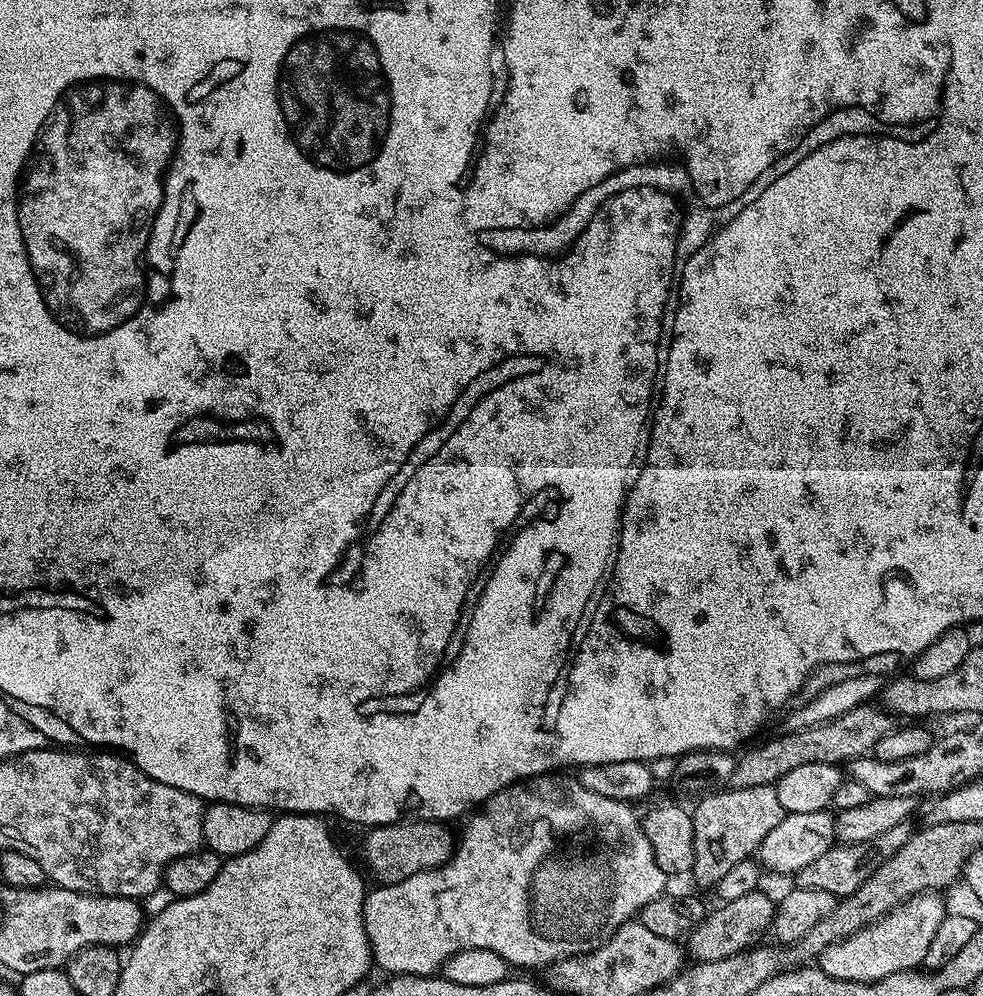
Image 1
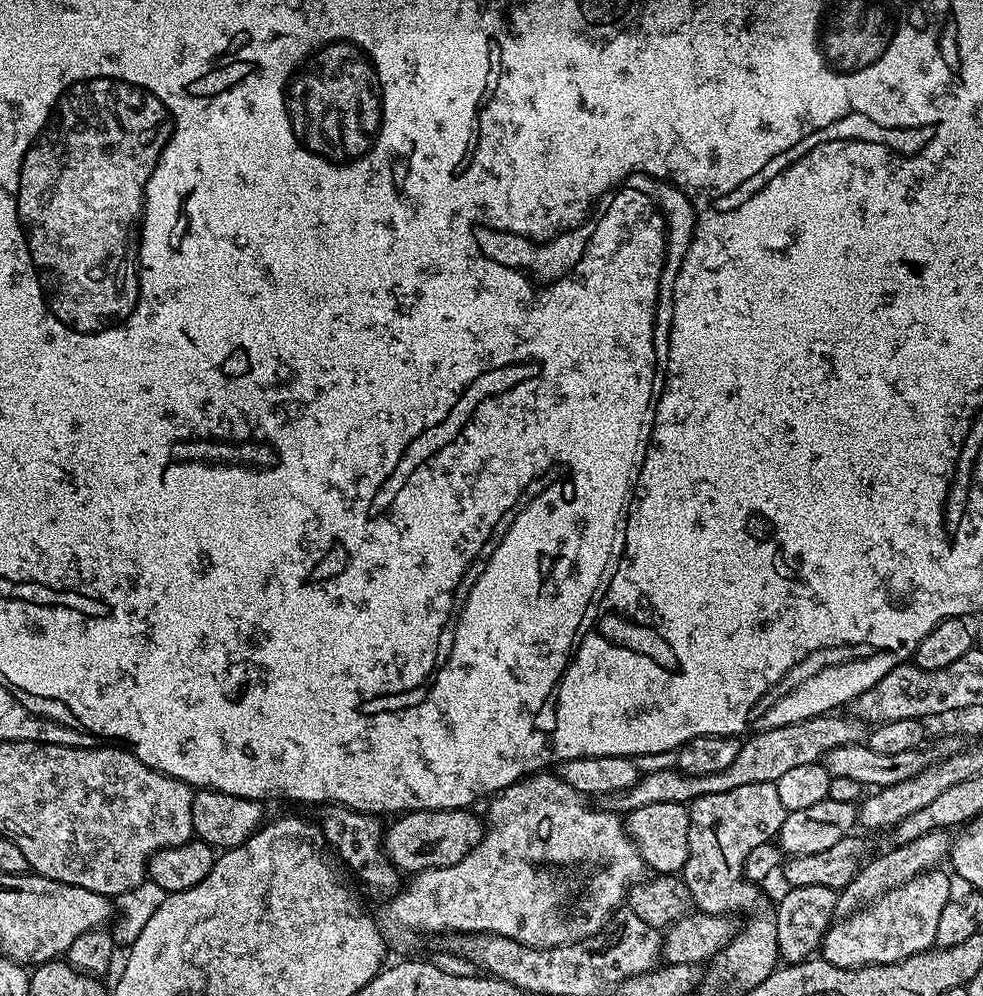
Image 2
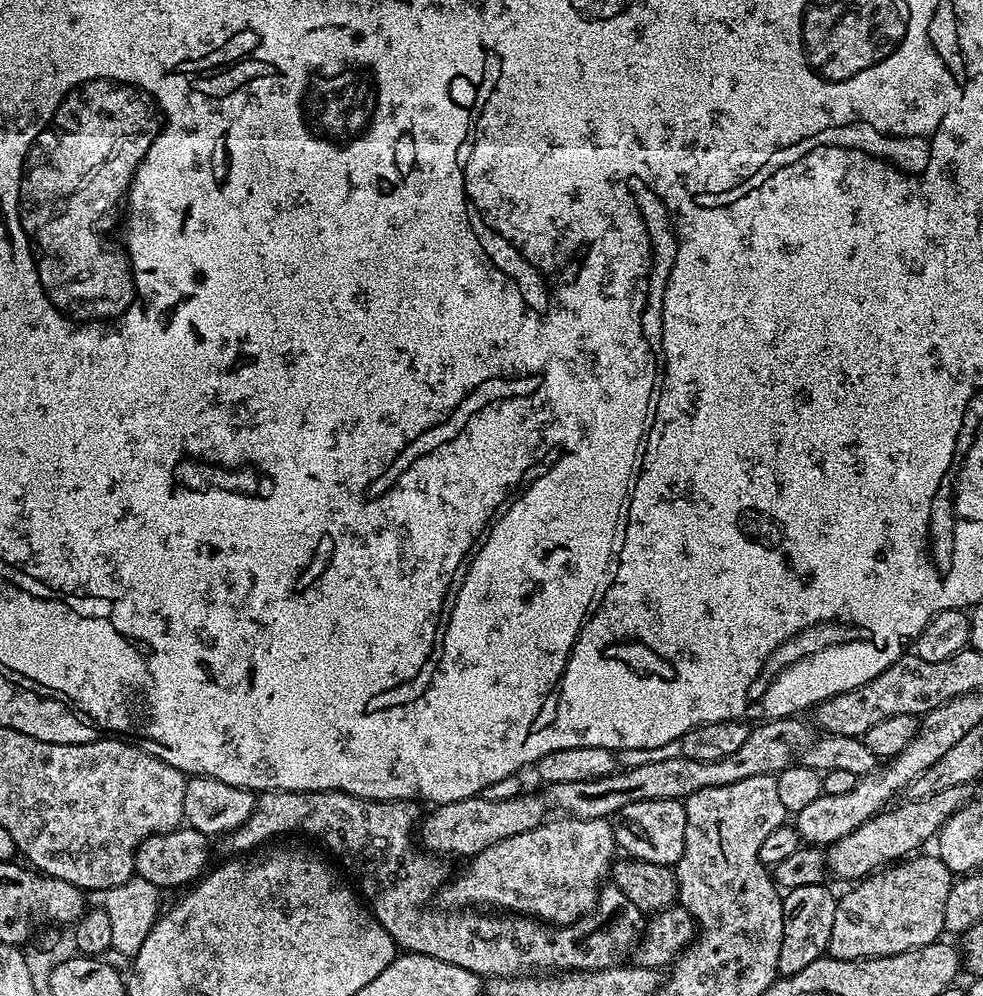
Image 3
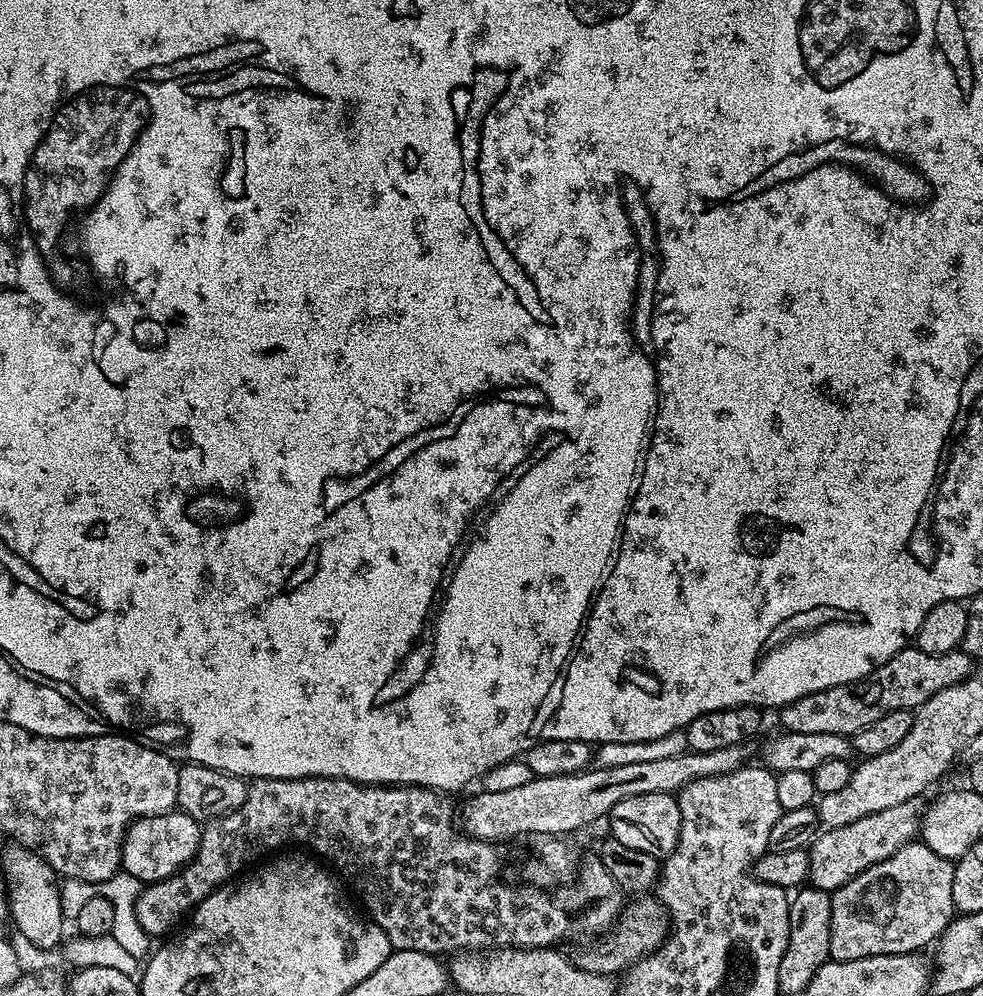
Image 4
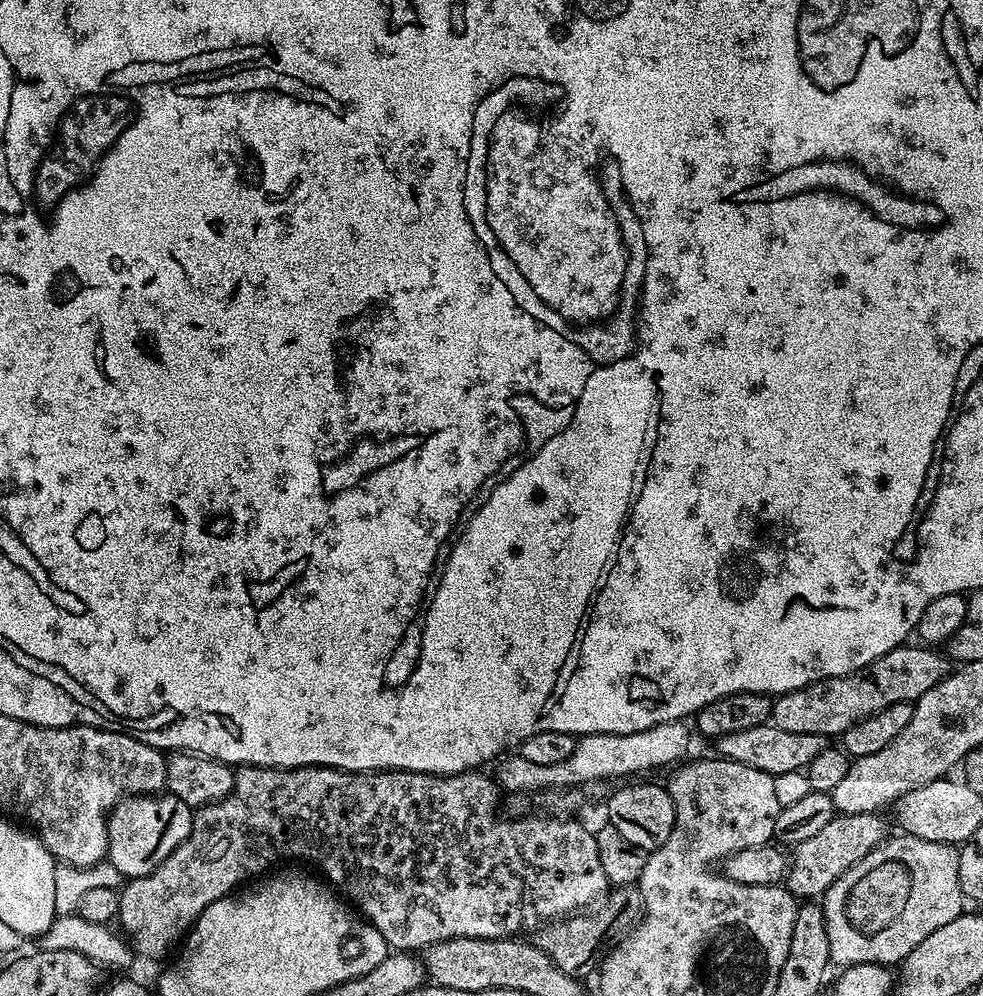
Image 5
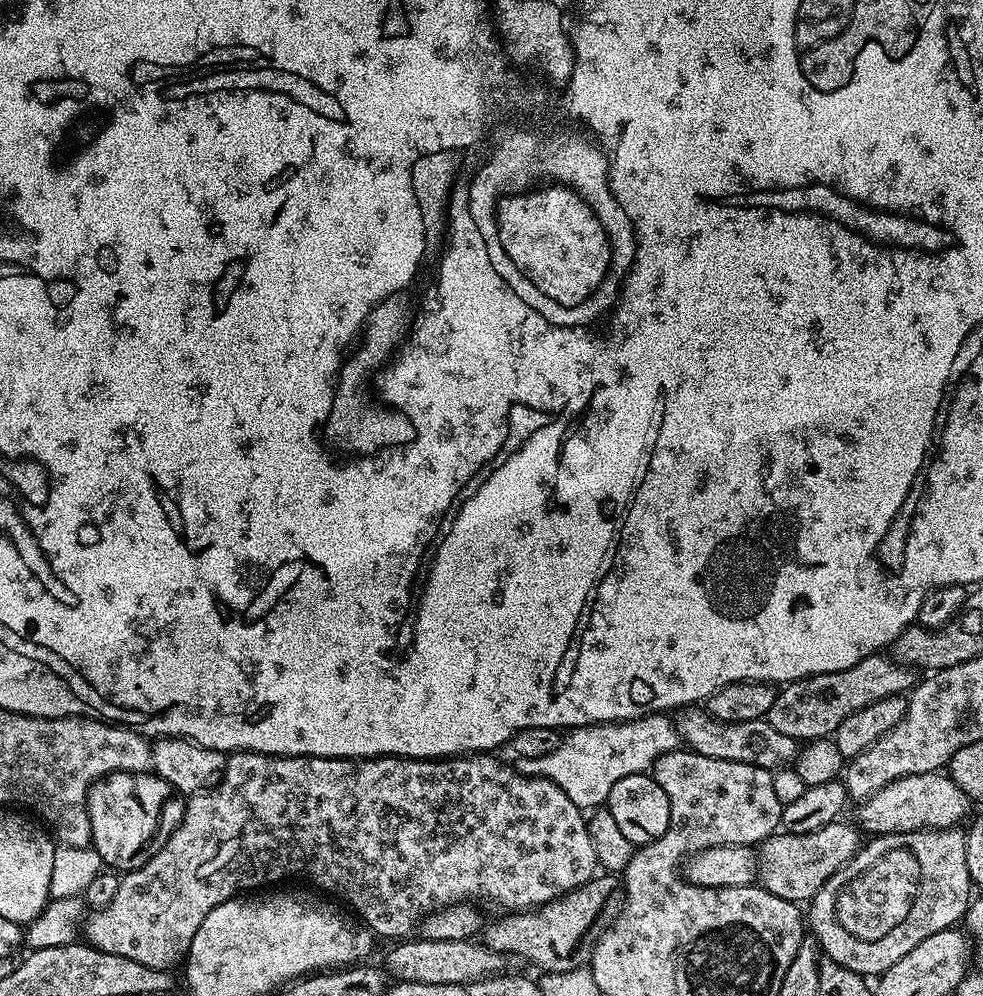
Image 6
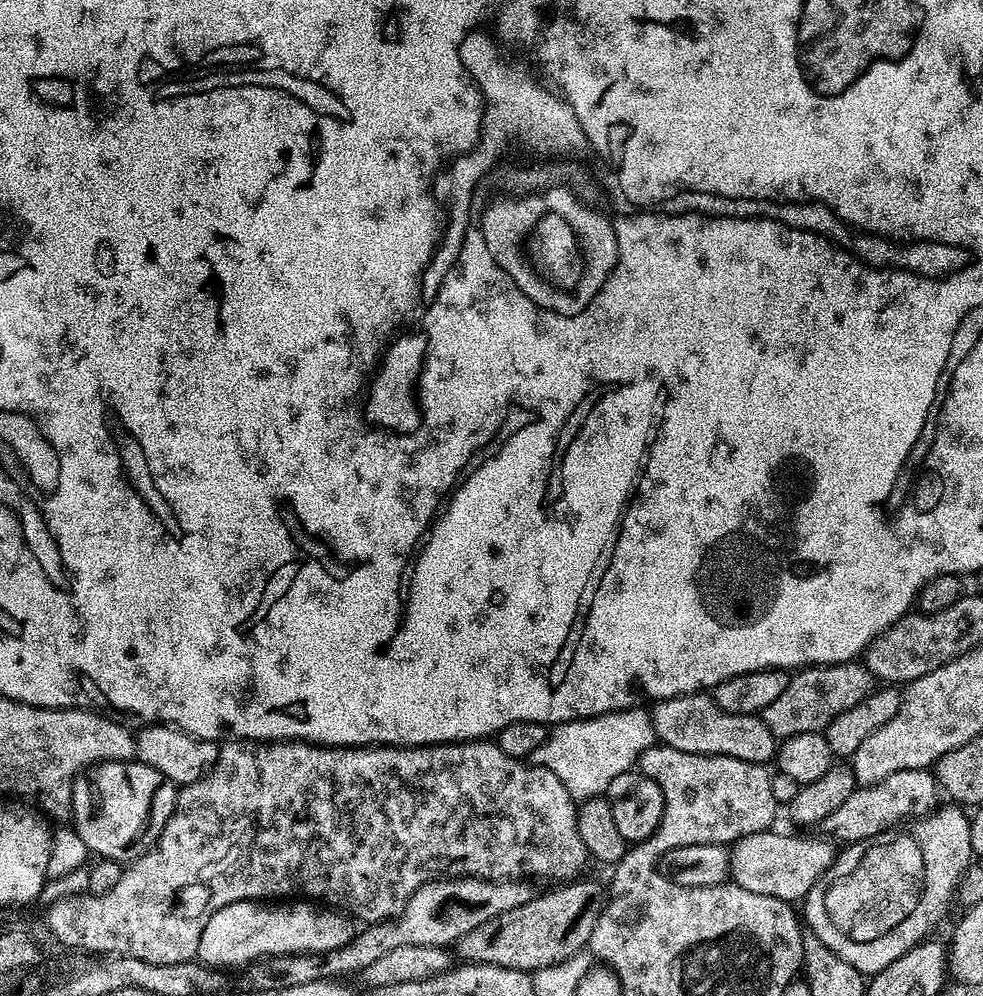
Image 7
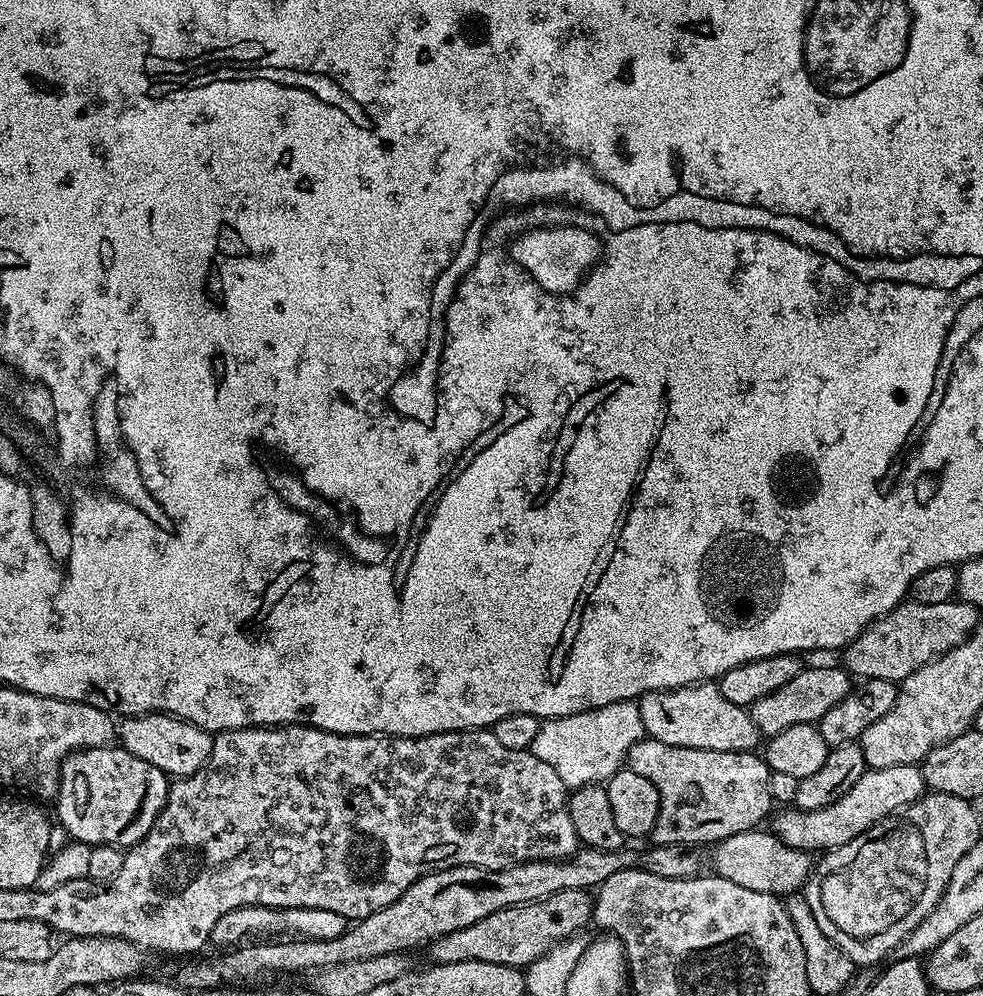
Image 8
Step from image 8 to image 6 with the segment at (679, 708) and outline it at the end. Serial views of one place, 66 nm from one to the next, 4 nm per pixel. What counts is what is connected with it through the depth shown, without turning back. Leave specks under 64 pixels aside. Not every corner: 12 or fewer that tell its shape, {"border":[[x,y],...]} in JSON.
{"border":[[703,707],[675,713],[691,751],[775,770],[798,741],[765,718],[716,720]]}

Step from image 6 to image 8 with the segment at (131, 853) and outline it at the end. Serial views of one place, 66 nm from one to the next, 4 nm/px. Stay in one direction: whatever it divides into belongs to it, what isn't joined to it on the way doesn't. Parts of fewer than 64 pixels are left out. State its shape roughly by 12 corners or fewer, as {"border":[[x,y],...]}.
{"border":[[122,746],[60,764],[55,819],[73,841],[130,849],[169,777]]}

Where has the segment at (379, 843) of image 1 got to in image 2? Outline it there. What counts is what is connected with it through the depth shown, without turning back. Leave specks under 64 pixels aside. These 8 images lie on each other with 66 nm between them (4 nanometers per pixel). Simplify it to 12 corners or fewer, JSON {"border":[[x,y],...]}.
{"border":[[469,809],[403,813],[385,829],[406,874],[456,865],[486,831]]}

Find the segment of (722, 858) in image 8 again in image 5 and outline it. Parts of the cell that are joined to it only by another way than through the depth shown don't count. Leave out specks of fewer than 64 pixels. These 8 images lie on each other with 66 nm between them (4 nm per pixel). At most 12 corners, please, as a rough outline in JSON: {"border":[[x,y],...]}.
{"border":[[874,812],[837,814],[795,845],[786,877],[797,898],[823,897],[884,843]]}

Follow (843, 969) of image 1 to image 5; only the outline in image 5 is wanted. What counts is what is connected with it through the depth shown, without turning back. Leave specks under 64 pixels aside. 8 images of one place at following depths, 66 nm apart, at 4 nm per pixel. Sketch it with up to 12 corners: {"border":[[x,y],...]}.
{"border":[[885,839],[822,907],[832,964],[899,965],[966,901],[957,845]]}

